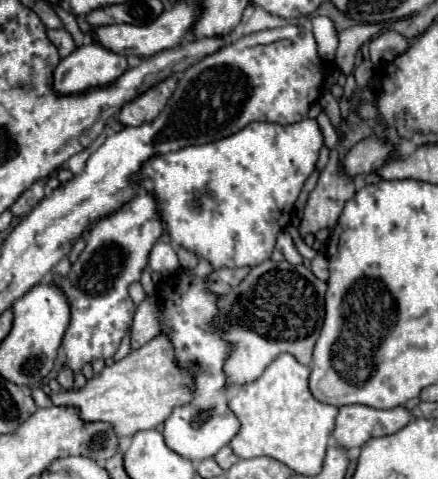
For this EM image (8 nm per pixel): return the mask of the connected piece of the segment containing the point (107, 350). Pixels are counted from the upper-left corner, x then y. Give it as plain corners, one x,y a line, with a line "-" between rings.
138,192
120,212
104,216
90,228
90,238
78,260
70,266
68,276
54,274
52,282
64,292
70,304
70,326
64,334
62,348
66,352
66,366
78,374
84,364
94,360
108,360
118,350
120,340
128,334
134,302
128,296
128,286
140,280
140,272
148,264
148,254
164,228
156,212
156,200
148,192

